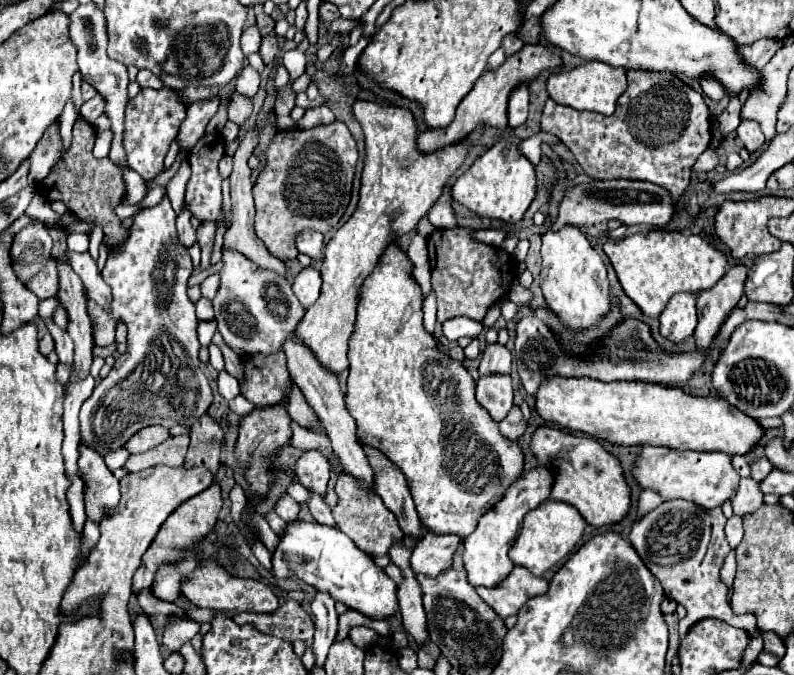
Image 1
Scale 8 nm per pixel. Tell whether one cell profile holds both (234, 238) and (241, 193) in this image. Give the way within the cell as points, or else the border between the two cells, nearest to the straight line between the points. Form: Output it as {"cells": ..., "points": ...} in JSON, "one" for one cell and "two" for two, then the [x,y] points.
{"cells":"one","points":[[242,216]]}

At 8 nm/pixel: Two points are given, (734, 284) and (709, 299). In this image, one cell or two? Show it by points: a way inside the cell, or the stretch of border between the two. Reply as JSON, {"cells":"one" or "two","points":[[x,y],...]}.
{"cells":"one","points":[[721,290]]}

